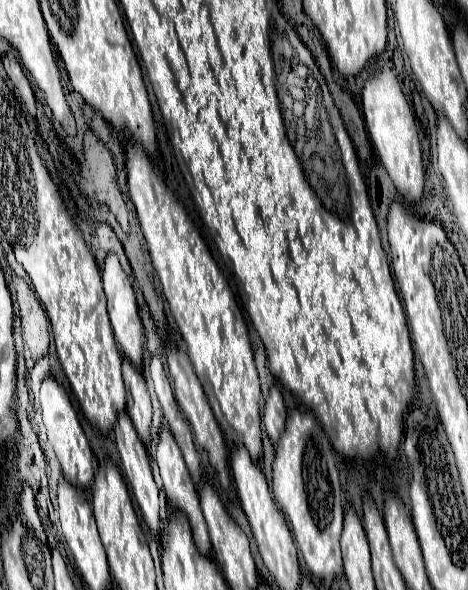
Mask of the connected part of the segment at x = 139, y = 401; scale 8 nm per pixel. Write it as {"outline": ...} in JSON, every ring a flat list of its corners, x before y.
{"outline":[[123,357,123,379,127,387,127,413,141,441,147,443,151,429,151,399,141,371,133,367,133,363,127,357]]}

